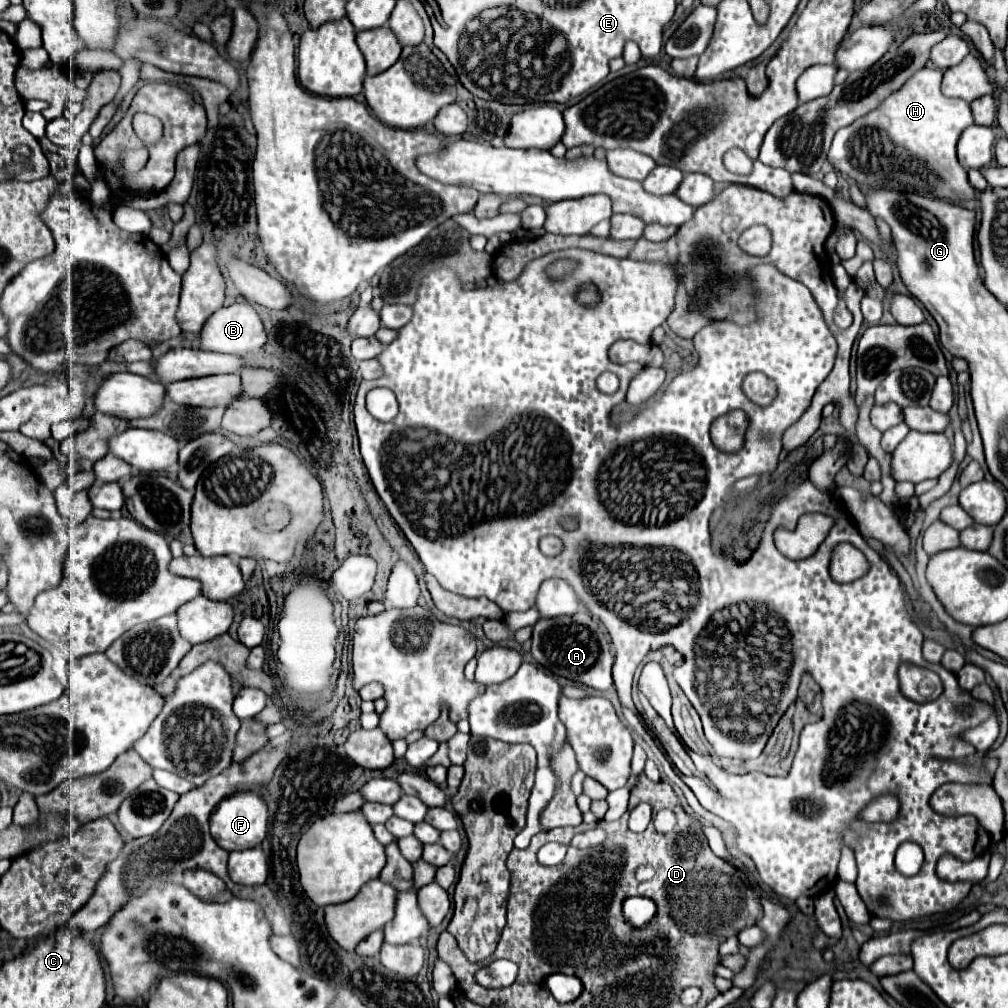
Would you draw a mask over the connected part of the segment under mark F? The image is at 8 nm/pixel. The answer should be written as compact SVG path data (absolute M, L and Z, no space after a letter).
M241 792L225 798L221 804L211 814L211 836L219 842L221 848L227 852L231 850L245 850L253 848L263 842L267 836L267 820L269 820L269 810L265 800L257 792Z

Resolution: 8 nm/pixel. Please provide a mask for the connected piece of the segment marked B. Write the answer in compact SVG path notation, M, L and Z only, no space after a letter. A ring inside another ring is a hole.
M231 304L221 310L217 310L203 326L201 330L201 350L211 350L211 352L225 352L225 354L237 354L245 356L249 352L257 352L265 346L267 342L267 332L263 326L263 320L259 318L257 310L247 304Z

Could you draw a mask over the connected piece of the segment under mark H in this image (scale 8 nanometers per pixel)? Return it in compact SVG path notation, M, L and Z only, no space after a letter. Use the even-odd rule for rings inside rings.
M919 70L901 90L885 98L877 110L841 128L829 150L833 168L851 176L861 186L873 186L885 182L885 178L893 178L911 184L919 194L931 194L951 202L975 198L977 194L967 182L967 170L957 160L959 136L967 126L975 124L973 114L965 100L941 94L941 80L941 70ZM879 134L885 134L891 144L879 144Z

